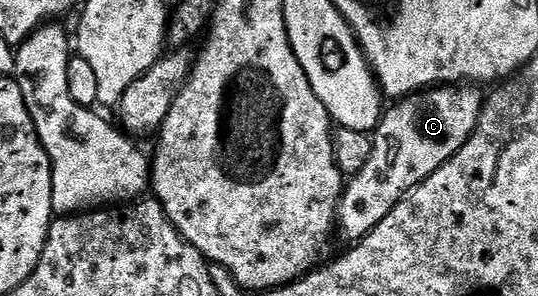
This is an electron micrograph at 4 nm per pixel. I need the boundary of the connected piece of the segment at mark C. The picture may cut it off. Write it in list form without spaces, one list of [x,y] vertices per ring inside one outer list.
[[[471,83],[432,87],[402,98],[398,103],[392,104],[395,105],[392,109],[390,106],[384,112],[378,129],[373,133],[373,151],[369,155],[369,163],[365,163],[363,170],[346,182],[343,196],[339,198],[337,229],[348,237],[348,242],[358,243],[362,237],[366,237],[408,193],[418,189],[426,177],[433,175],[449,158],[457,155],[457,151],[461,151],[461,147],[473,135],[479,116],[483,113],[485,97],[475,89],[478,88]]]

